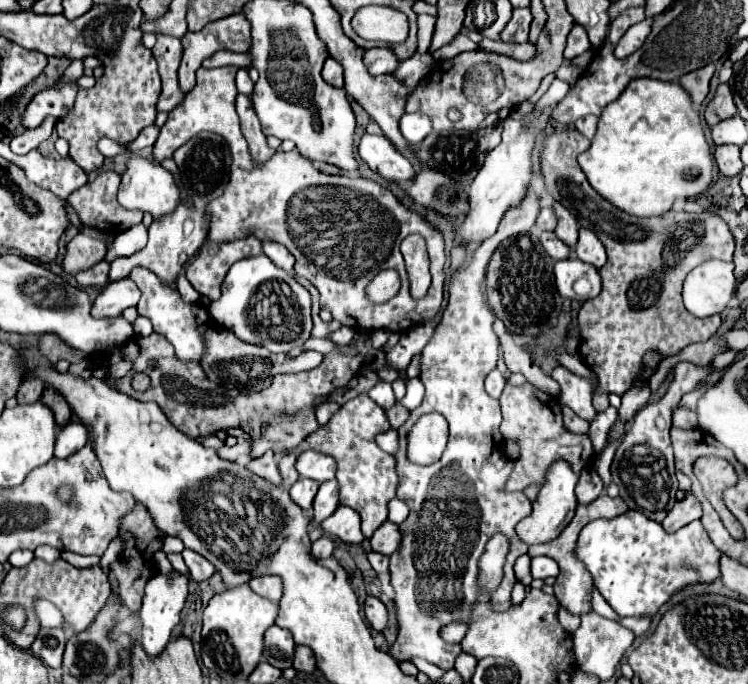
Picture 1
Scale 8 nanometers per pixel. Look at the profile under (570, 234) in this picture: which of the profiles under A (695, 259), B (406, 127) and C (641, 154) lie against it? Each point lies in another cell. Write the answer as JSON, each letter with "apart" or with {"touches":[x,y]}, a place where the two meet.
{"A":{"touches":[570,212]},"B":"apart","C":"apart"}

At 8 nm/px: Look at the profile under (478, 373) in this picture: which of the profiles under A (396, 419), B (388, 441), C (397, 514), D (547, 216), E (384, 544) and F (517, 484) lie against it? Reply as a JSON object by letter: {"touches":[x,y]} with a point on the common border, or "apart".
{"A":{"touches":[405,420]},"B":{"touches":[397,442]},"C":{"touches":[408,508]},"D":{"touches":[536,218]},"E":{"touches":[400,541]},"F":{"touches":[501,421]}}

